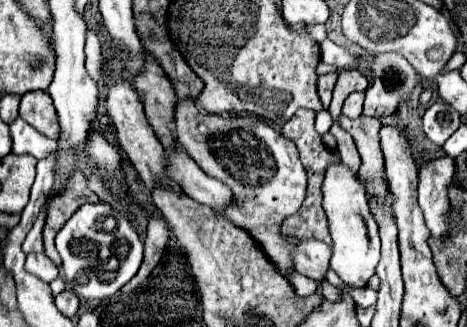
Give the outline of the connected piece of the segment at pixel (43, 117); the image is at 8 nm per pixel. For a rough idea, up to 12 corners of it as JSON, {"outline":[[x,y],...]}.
{"outline":[[46,92],[24,94],[20,116],[46,138],[58,140],[56,110]]}

